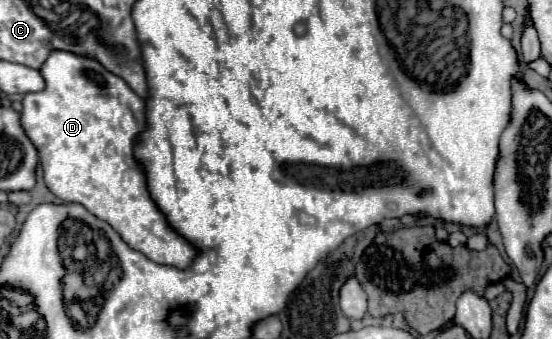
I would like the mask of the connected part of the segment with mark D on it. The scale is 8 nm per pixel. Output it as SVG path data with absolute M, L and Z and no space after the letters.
M53 49L39 71L45 79L45 89L23 95L21 127L39 151L47 187L61 201L81 203L89 213L107 221L113 229L117 229L117 233L121 233L129 247L145 253L151 261L185 269L197 251L183 237L177 237L173 229L169 229L165 215L153 205L153 199L145 189L145 175L141 167L133 159L133 135L139 135L145 129L145 101L137 97L137 93L133 93L121 77L109 73L99 61L85 55Z

